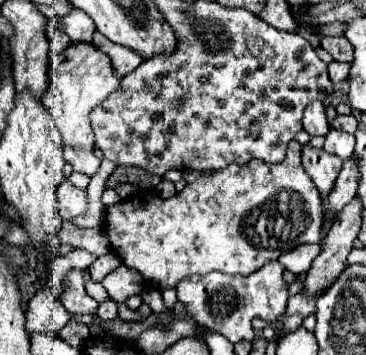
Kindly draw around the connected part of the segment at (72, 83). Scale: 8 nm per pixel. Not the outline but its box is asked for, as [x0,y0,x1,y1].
[44,44,120,176]

